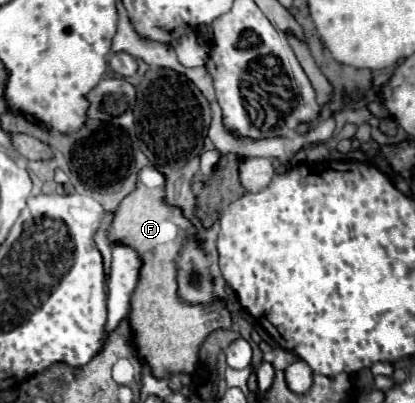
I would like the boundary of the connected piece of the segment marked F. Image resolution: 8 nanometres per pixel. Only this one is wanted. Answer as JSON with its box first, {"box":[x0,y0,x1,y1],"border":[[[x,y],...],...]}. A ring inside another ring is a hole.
{"box":[109,183,233,377],"border":[[[143,183],[129,193],[115,211],[109,239],[123,239],[139,251],[143,259],[143,271],[139,287],[131,297],[131,327],[139,357],[153,369],[155,377],[167,377],[173,373],[195,373],[199,369],[199,347],[207,335],[215,329],[231,329],[233,317],[223,299],[209,303],[185,303],[177,289],[177,259],[183,243],[197,235],[195,225],[183,215],[183,211],[165,201],[165,189],[147,189]]]}

